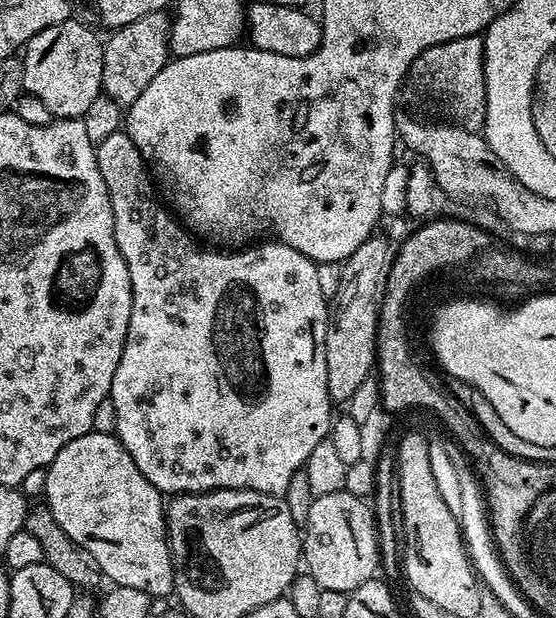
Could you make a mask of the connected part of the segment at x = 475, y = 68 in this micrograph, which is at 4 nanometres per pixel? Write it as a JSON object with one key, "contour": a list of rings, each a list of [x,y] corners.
{"contour":[[[481,34],[471,36],[459,36],[455,40],[447,40],[443,44],[435,44],[424,50],[413,61],[413,67],[409,69],[408,81],[413,81],[413,86],[425,98],[437,102],[437,106],[445,114],[450,114],[452,121],[464,130],[478,132],[485,129],[485,101],[487,100],[487,88],[485,87],[485,39]]]}

